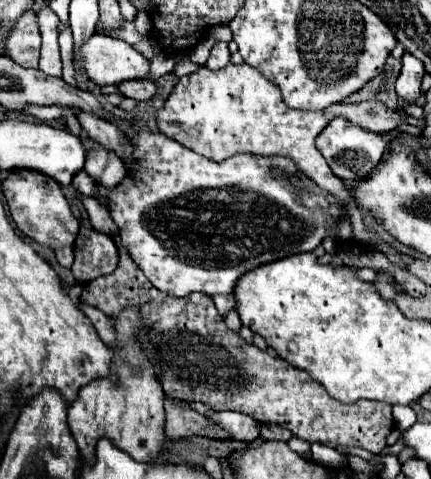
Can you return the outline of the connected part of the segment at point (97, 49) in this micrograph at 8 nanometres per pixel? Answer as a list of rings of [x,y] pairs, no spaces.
[[[93,34],[93,38],[89,38],[81,48],[75,48],[73,60],[83,62],[83,68],[87,72],[87,76],[91,78],[91,82],[95,82],[99,86],[119,86],[121,82],[127,82],[127,80],[151,78],[149,76],[149,68],[151,68],[149,58],[145,58],[141,52],[137,52],[131,44],[111,38],[111,36],[103,36],[103,34]]]

